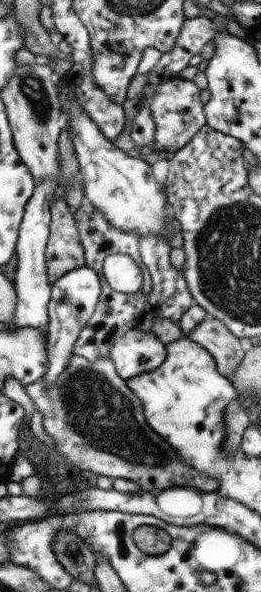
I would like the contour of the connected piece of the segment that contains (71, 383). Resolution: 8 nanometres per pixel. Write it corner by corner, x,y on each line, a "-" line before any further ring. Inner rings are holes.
71,354
66,368
53,385
39,379
23,387
42,418
43,431
57,452
91,475
121,477
137,483
142,491
168,487
192,487
199,491
217,489
214,477
181,463
176,449
157,435
144,419
143,405
129,391
125,380
116,375
110,358
95,361
-
181,483
181,485
179,485

